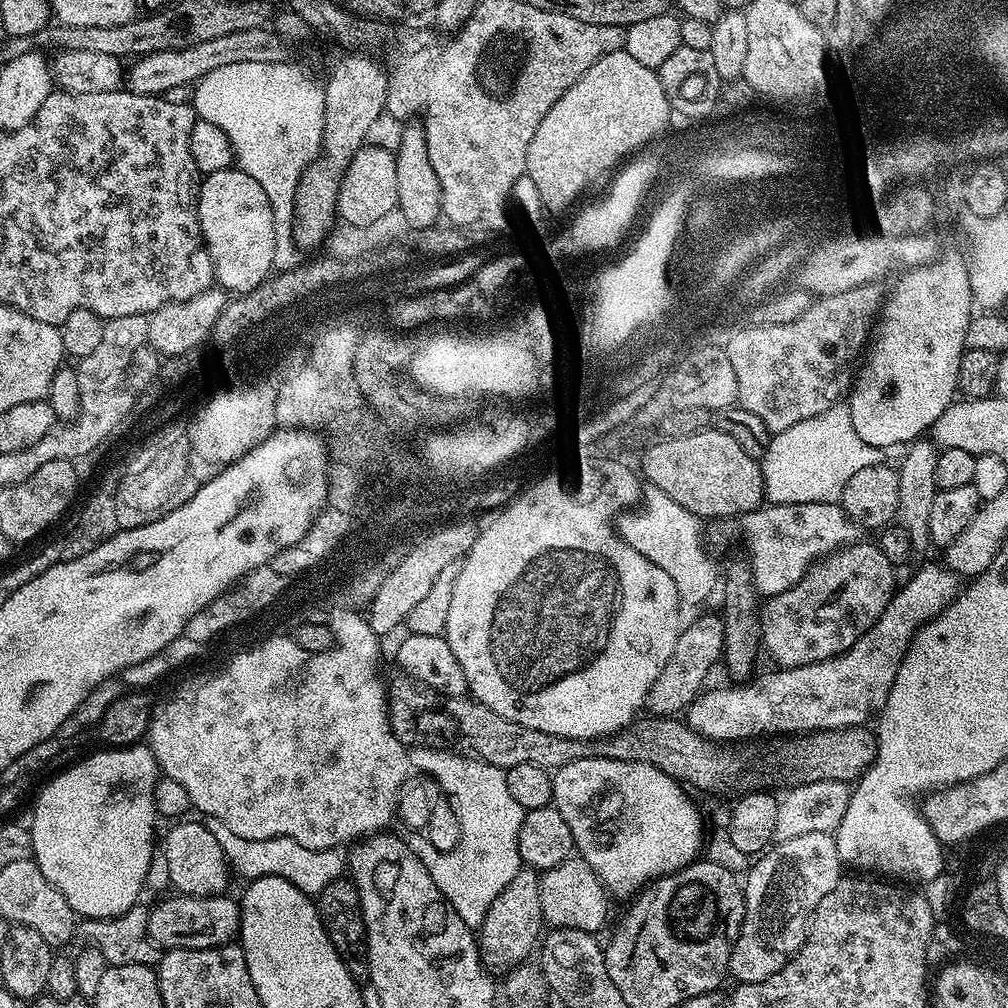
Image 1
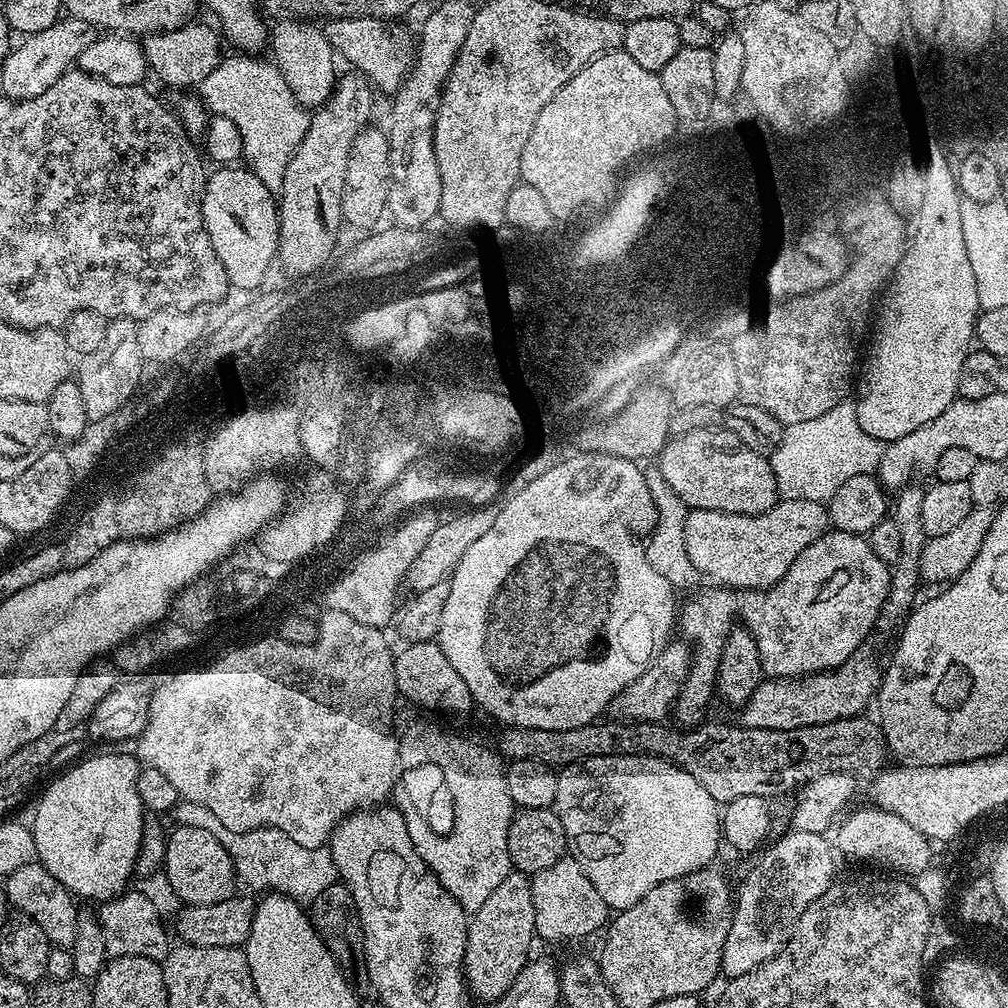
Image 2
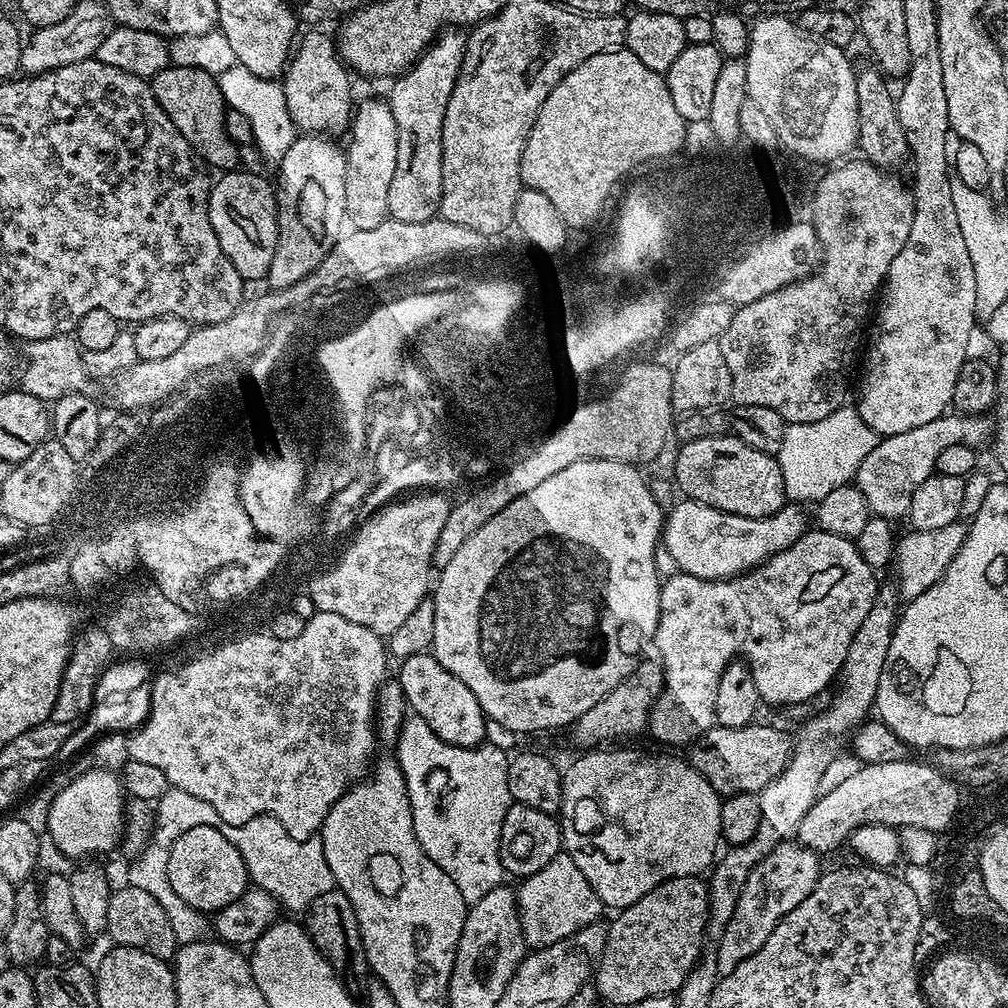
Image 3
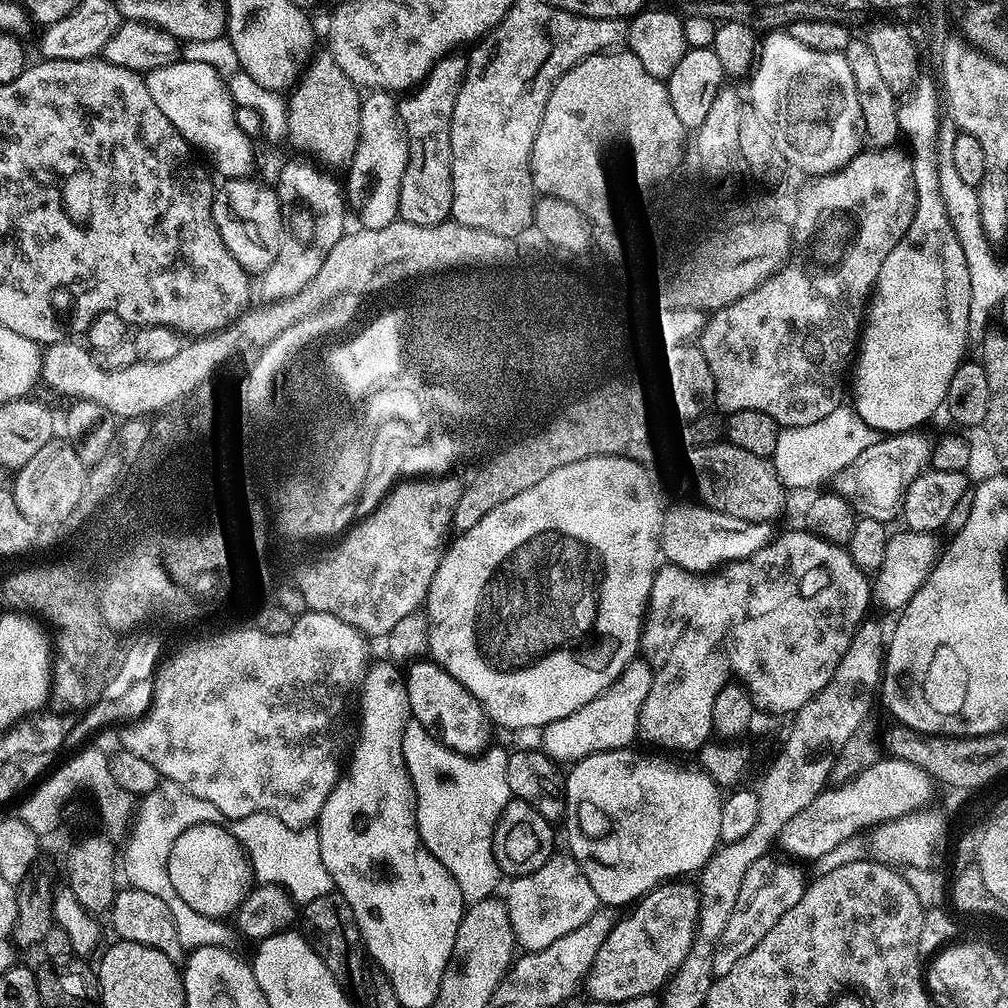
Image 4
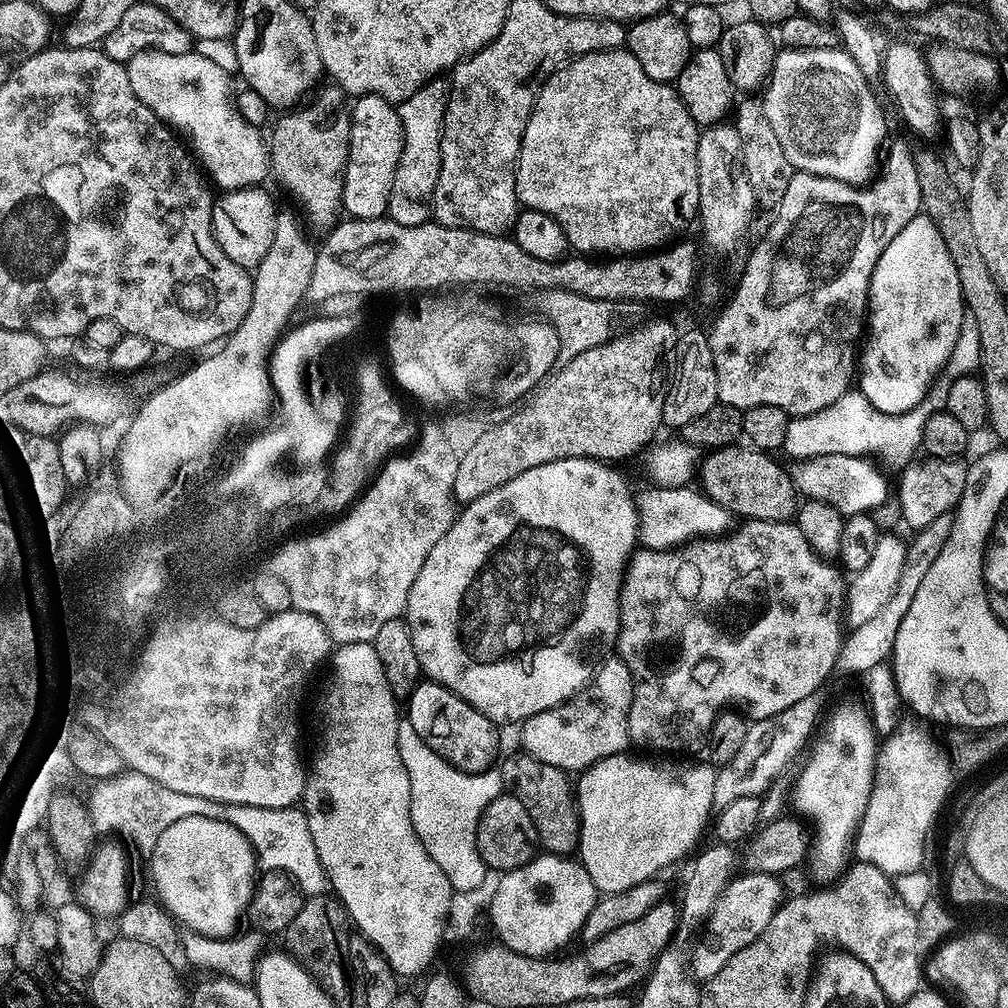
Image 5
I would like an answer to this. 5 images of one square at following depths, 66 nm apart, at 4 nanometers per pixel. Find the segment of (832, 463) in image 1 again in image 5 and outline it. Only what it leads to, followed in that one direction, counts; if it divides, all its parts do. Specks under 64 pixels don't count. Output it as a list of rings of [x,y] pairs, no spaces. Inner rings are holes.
[[[849,390],[842,394],[842,398],[838,398],[838,402],[822,412],[789,419],[782,452],[783,455],[797,456],[797,461],[800,462],[832,454],[866,457],[875,454],[877,457],[882,456],[890,464],[904,466],[917,455],[916,451],[921,451],[924,422],[932,417],[932,413],[931,407],[921,406],[901,416],[888,415],[875,408],[860,391]]]

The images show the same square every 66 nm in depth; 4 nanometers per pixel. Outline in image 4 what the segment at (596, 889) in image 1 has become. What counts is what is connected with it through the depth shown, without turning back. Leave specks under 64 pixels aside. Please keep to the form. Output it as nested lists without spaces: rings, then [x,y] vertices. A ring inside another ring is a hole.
[[[554,854],[538,870],[525,876],[509,879],[508,896],[503,897],[504,905],[508,908],[508,918],[513,934],[516,935],[517,945],[524,952],[537,952],[550,942],[558,942],[562,934],[570,934],[570,930],[578,930],[590,914],[594,914],[598,901],[591,888],[586,874],[578,866],[571,854]]]

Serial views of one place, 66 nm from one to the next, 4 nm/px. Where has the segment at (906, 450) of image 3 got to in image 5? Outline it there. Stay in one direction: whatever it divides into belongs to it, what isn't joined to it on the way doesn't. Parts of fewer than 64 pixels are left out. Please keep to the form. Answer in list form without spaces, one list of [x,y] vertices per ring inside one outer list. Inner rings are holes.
[[[832,454],[830,456],[815,456],[799,465],[800,469],[794,472],[794,483],[801,497],[826,502],[834,506],[845,518],[857,516],[863,512],[875,513],[888,500],[888,480],[880,473],[875,459],[866,456],[847,456],[846,454]]]

